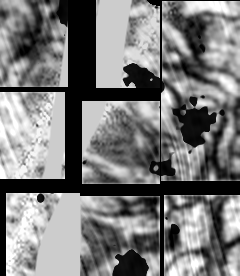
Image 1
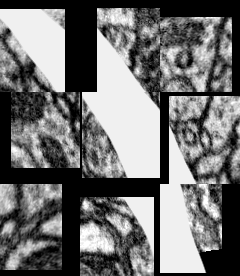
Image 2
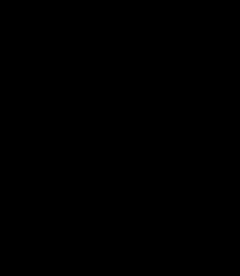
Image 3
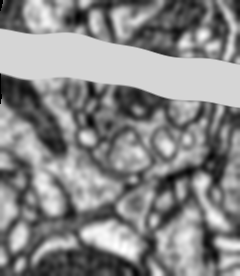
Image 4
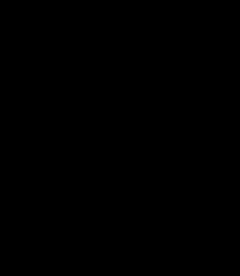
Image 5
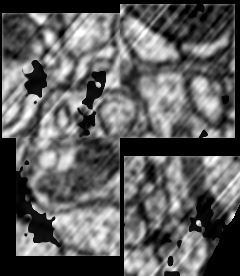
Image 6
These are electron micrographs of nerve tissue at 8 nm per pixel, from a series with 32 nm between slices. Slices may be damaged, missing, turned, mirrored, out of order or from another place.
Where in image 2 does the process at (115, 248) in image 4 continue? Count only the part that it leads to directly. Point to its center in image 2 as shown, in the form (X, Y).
(94, 237)

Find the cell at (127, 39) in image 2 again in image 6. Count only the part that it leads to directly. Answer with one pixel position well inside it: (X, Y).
(134, 231)

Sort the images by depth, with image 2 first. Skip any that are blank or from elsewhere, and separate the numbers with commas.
2, 1, 6, 4

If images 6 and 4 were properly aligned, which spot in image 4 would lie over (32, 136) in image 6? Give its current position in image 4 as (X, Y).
(212, 122)

